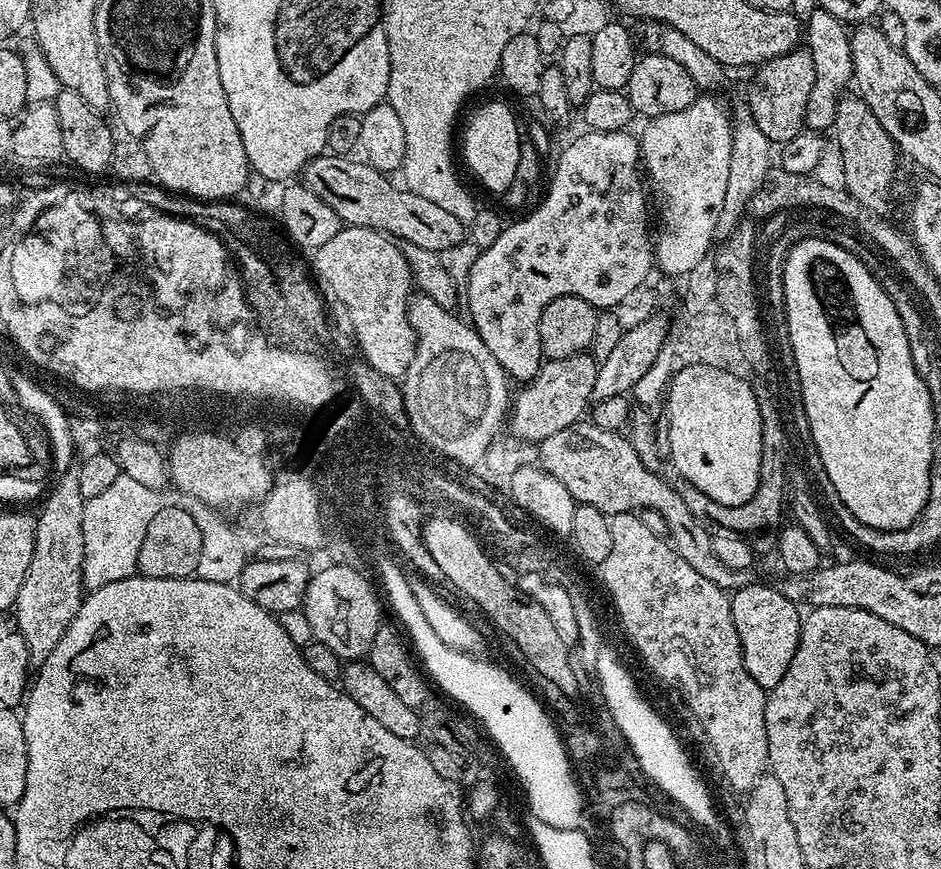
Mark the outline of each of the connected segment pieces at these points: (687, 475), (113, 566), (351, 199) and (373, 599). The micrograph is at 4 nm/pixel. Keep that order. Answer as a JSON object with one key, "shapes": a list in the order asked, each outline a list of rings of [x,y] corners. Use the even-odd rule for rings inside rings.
{"shapes":[[[[688,365],[668,385],[667,416],[668,456],[679,479],[726,506],[750,502],[758,490],[762,462],[762,418],[753,385],[714,366]]],[[[123,474],[114,486],[84,501],[82,534],[85,536],[85,558],[81,570],[85,589],[110,586],[110,582],[122,582],[122,578],[137,575],[142,540],[146,537],[147,526],[158,512],[152,489]]],[[[331,154],[314,157],[302,173],[302,183],[314,190],[345,225],[374,228],[397,241],[412,242],[437,253],[466,240],[465,224],[454,218],[450,210],[442,210],[438,202],[430,202],[430,198],[422,198],[407,187],[395,188],[388,180],[391,179],[385,173],[370,167],[363,159]]],[[[329,563],[320,573],[308,581],[304,595],[303,610],[310,622],[313,637],[319,643],[330,646],[341,661],[358,660],[367,657],[372,649],[372,639],[382,623],[380,600],[372,589],[367,575],[356,572],[346,565]]]]}

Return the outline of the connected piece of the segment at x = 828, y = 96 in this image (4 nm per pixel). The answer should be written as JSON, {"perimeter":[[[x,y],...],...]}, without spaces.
{"perimeter":[[[816,6],[806,16],[806,51],[814,58],[814,90],[810,90],[810,102],[806,102],[804,123],[813,132],[827,133],[835,122],[835,111],[841,97],[845,95],[844,87],[853,83],[852,51],[850,42],[852,37],[844,21],[834,18],[826,9]]]}

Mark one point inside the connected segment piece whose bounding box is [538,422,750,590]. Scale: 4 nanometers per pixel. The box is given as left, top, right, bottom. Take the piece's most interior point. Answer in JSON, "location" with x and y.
{"location":[601,468]}

